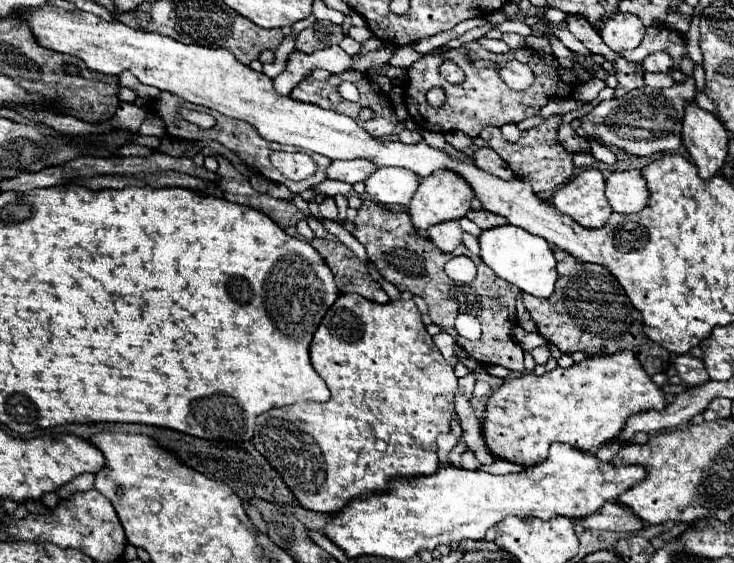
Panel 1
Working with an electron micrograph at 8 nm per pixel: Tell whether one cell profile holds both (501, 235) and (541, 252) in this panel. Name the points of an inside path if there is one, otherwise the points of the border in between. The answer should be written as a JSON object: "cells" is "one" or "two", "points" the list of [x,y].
{"cells":"one","points":[[521,250]]}

